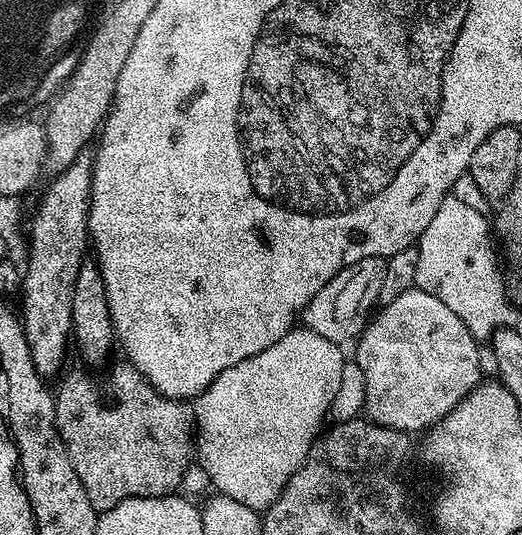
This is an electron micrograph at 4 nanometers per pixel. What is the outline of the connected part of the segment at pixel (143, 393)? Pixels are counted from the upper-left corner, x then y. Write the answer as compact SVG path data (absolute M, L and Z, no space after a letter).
M115 370L107 378L107 386L98 386L87 374L67 374L62 375L63 383L55 394L55 427L59 430L61 440L69 452L69 460L73 464L73 472L77 472L77 480L81 480L81 488L85 488L85 496L89 496L89 504L97 512L102 512L113 508L121 500L130 498L166 498L174 495L175 490L183 482L183 477L187 474L187 465L193 462L193 435L196 433L195 407L190 401L181 398L170 398L165 396L160 390L151 387L151 383L138 372L122 374Z

